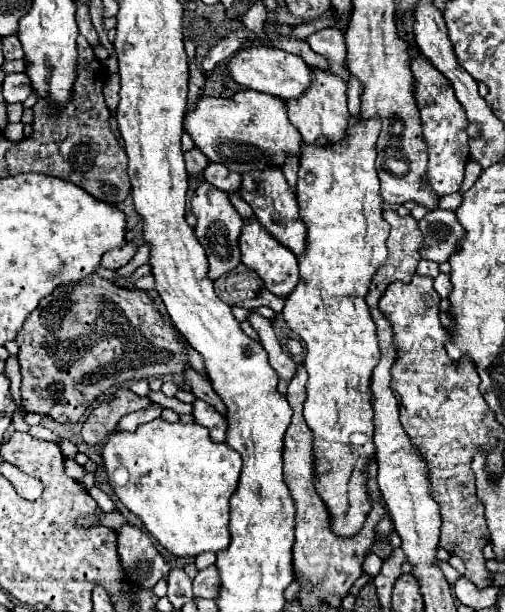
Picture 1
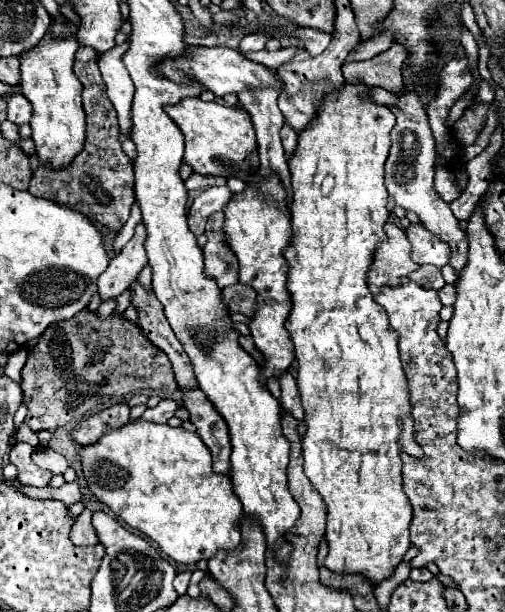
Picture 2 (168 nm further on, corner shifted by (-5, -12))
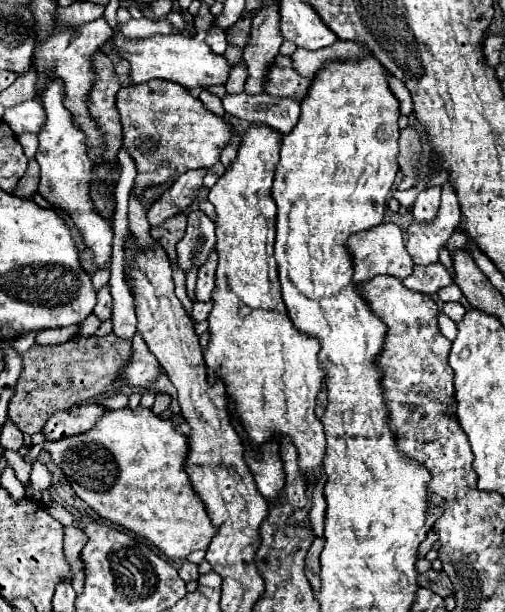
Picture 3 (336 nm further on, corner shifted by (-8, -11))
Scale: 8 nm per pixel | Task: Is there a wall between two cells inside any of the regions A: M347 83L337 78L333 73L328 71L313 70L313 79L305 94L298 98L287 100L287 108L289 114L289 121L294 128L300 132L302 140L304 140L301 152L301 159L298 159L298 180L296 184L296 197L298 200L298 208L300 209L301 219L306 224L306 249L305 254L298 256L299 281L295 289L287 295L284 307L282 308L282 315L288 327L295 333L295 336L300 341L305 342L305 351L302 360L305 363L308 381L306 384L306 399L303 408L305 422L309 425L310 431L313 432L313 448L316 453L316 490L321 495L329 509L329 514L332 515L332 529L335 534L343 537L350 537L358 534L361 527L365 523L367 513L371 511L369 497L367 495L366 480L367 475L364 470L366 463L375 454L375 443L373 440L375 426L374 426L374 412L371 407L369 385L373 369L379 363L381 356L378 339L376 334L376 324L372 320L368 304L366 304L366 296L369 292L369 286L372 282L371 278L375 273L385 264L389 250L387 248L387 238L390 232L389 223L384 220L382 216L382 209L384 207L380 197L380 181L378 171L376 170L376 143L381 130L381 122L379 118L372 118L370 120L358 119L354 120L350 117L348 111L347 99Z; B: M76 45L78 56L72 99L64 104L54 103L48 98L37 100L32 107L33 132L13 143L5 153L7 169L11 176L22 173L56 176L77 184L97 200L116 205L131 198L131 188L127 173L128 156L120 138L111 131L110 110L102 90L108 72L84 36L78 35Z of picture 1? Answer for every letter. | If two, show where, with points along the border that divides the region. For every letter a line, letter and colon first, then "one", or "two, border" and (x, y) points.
A: two, border (351, 118), (348, 121), (346, 137), (343, 141), (324, 146), (304, 143)
B: one

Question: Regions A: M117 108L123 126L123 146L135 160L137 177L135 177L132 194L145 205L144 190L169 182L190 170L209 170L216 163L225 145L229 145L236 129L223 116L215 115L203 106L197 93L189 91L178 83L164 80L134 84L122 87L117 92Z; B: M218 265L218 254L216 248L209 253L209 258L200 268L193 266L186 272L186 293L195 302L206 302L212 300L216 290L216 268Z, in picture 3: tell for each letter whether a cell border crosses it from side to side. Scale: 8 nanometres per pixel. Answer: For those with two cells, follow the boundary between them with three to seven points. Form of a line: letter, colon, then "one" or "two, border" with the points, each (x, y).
A: one
B: two, border (198, 268), (196, 285), (194, 287), (194, 297), (196, 299)

